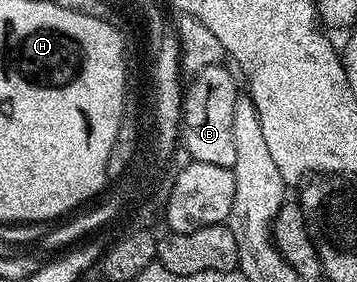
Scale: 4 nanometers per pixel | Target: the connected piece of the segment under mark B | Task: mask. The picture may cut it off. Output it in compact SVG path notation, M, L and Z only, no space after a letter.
M223 63L206 66L206 70L195 73L191 77L192 85L189 88L187 85L183 93L182 148L189 152L192 160L210 162L210 166L232 168L234 166L234 106L238 89L236 89L237 77L235 75L232 77L224 67Z

